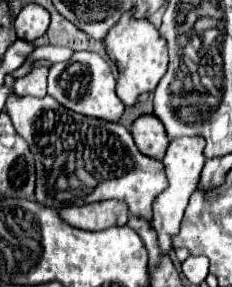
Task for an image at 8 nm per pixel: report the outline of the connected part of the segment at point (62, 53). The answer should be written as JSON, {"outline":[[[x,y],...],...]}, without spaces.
{"outline":[[[52,45],[38,46],[26,59],[26,61],[35,61],[45,58],[52,63],[67,61],[71,58],[73,51],[67,47],[59,47]]]}

